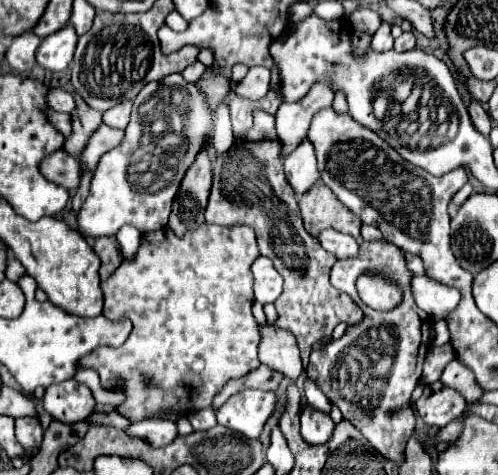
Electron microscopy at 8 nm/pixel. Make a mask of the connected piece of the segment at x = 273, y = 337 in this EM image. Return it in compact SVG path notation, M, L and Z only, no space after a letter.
M274 325L260 327L260 361L272 369L278 369L288 379L298 379L302 373L302 361L298 355L296 337Z

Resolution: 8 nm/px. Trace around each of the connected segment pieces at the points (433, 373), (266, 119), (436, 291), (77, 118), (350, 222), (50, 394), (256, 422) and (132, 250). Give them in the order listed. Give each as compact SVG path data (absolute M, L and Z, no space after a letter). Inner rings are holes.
M442 345L442 347L430 347L426 353L426 361L424 361L424 375L422 375L422 383L430 385L436 383L442 375L442 369L454 359L454 349L452 345Z
M254 111L254 127L246 133L248 141L260 141L260 139L276 139L276 125L274 117L264 111Z
M428 275L412 279L414 297L420 309L424 309L434 321L446 319L460 303L460 291L434 281Z
M74 93L74 99L76 99L76 111L70 113L72 133L64 141L64 149L66 149L66 153L78 157L82 153L88 137L92 135L92 131L96 131L96 127L102 123L102 113L90 109L78 93Z
M314 185L310 191L306 191L298 199L298 205L304 227L308 227L312 237L318 237L324 229L336 229L352 237L360 235L360 219L348 211L348 207L344 207L324 185Z
M76 379L50 385L44 395L44 409L62 423L84 421L94 411L92 391Z
M246 389L232 395L218 409L218 423L246 435L248 439L258 439L264 423L272 415L276 405L274 393L260 389Z
M126 225L116 233L116 239L120 243L122 257L124 259L134 259L136 251L138 251L138 245L140 245L140 239L142 239L140 231L136 231L136 227L132 227L132 225Z

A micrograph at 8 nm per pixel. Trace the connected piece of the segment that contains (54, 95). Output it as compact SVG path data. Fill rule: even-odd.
M52 87L48 89L48 105L54 111L62 111L62 113L70 113L74 109L74 99L68 91Z

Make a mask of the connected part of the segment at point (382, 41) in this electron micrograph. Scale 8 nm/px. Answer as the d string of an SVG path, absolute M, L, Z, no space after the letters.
M382 21L380 29L374 33L374 39L372 39L372 51L378 51L378 53L384 53L384 51L390 51L394 45L394 37L390 35L390 25L386 21Z

